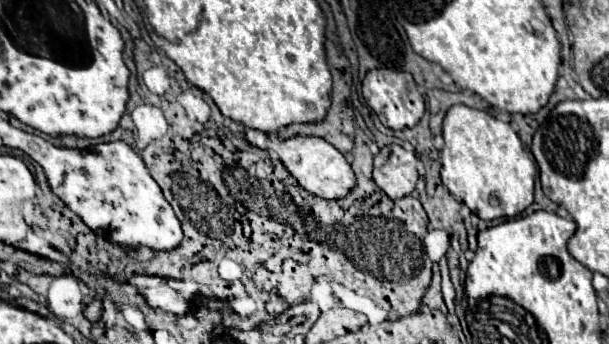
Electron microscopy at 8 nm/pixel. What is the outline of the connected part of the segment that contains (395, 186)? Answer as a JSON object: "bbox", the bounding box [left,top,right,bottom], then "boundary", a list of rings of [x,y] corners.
{"bbox":[374,144,418,200],"boundary":[[[400,144],[384,146],[374,160],[374,182],[392,200],[412,194],[418,182],[416,156]]]}

